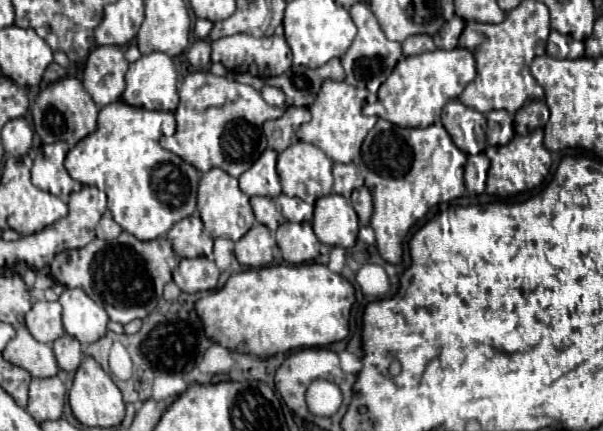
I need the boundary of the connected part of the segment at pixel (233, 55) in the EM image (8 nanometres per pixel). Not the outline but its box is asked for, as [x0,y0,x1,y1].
[211,34,291,78]

